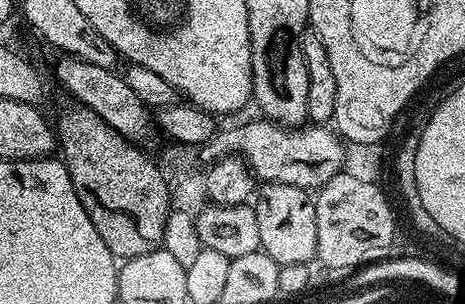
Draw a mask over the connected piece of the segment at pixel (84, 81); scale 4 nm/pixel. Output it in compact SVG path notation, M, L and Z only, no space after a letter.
M62 56L59 59L58 78L75 103L82 103L88 109L94 110L127 141L142 148L149 148L148 146L153 144L154 138L150 133L155 133L156 130L155 115L151 107L143 104L140 96L136 96L136 92L128 88L126 79L121 73L108 68L100 68L96 64L82 62L78 58Z

